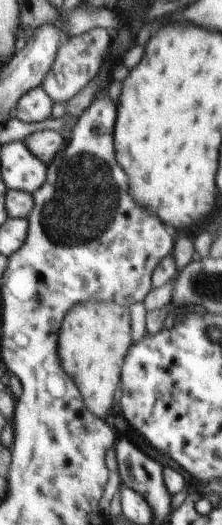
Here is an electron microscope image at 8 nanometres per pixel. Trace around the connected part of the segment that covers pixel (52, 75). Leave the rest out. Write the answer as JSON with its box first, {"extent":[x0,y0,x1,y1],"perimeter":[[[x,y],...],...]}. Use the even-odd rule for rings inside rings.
{"extent":[41,27,111,103],"perimeter":[[[97,27],[73,38],[62,39],[62,45],[58,47],[56,59],[41,83],[42,89],[54,103],[70,101],[98,75],[107,49],[110,47],[111,37],[106,28]]]}

